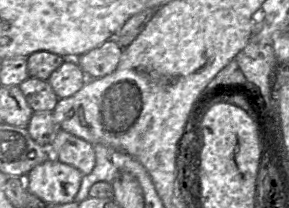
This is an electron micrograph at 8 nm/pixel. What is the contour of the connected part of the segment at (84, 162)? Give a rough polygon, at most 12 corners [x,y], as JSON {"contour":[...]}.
{"contour":[[64,130],[49,151],[83,175],[96,164],[94,145]]}

